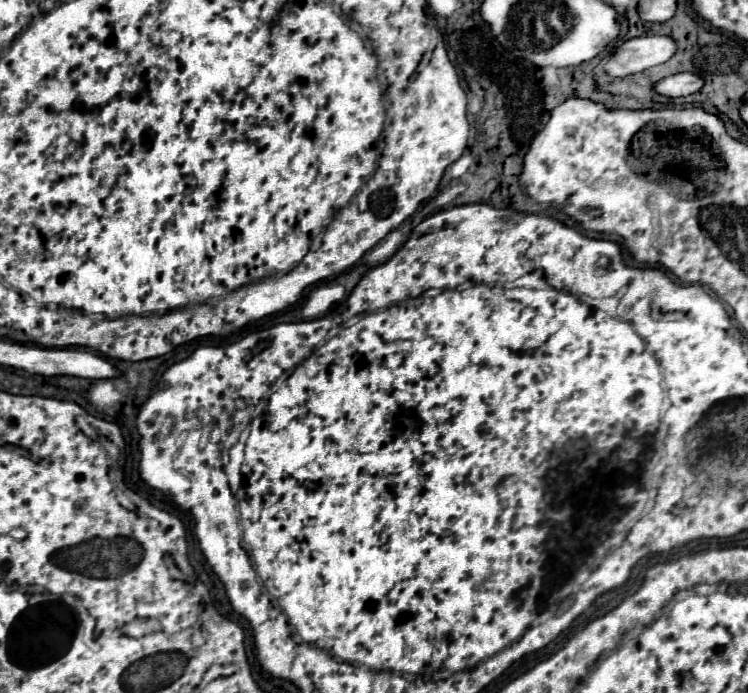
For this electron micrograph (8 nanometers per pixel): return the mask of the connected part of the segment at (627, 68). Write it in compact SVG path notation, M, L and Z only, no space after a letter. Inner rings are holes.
M634 37L624 41L614 51L610 61L604 65L604 71L610 77L626 77L666 63L672 53L676 53L676 43L672 41L672 37Z

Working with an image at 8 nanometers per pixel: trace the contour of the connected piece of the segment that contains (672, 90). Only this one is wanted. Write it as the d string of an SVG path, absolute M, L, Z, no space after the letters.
M676 73L676 75L660 79L654 85L654 89L662 97L686 97L686 95L700 91L702 85L704 85L704 81L700 77L696 77L694 73Z

